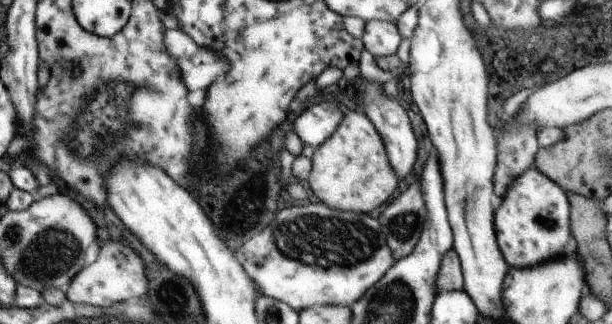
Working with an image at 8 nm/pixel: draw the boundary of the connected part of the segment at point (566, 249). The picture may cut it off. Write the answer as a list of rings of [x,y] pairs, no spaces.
[[[528,168],[515,182],[507,188],[502,203],[494,213],[495,234],[499,250],[507,260],[510,268],[533,268],[547,260],[555,260],[559,256],[575,256],[576,240],[572,238],[570,228],[570,204],[566,192],[551,178],[547,178],[537,168]]]

